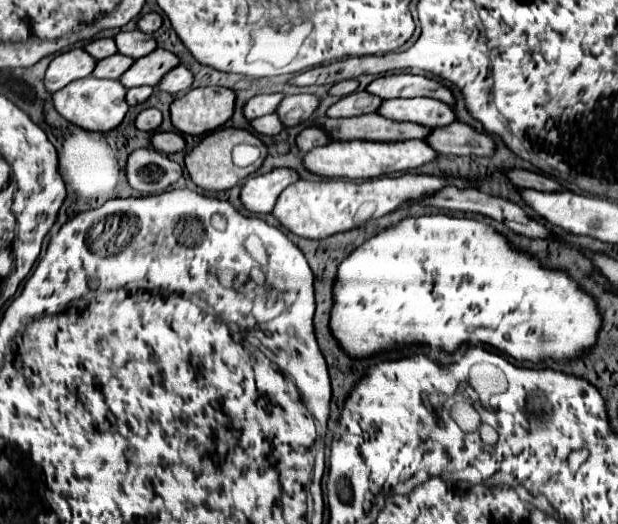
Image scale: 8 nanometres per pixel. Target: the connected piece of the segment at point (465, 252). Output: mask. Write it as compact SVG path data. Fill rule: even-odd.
M422 215L422 217L406 217L398 225L392 225L378 235L364 241L358 249L354 249L340 265L332 287L332 311L330 311L330 333L342 347L342 351L350 359L368 359L378 353L388 353L396 349L404 349L410 345L428 345L436 347L446 353L454 353L464 343L484 343L498 351L504 351L506 355L514 357L516 361L530 361L534 365L540 365L544 361L564 363L572 359L580 359L582 353L588 353L592 347L596 347L598 331L602 327L602 313L598 311L598 305L594 297L584 291L566 271L560 269L546 269L542 267L540 259L532 253L518 251L510 245L510 241L500 235L494 227L480 223L476 219L460 219L460 217L448 217L448 215Z

